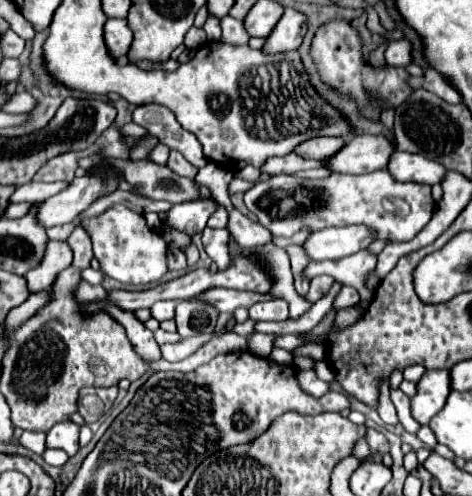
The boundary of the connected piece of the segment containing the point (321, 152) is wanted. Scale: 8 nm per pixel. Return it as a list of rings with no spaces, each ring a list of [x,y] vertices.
[[[315,137],[299,143],[295,147],[297,155],[303,155],[305,159],[329,159],[345,145],[343,137]]]

